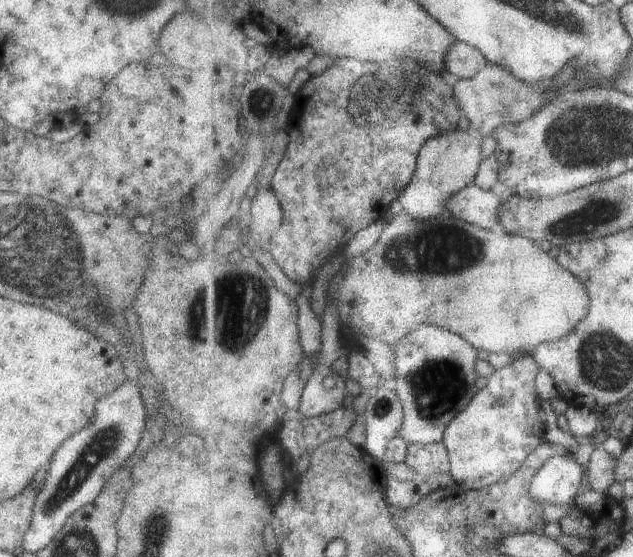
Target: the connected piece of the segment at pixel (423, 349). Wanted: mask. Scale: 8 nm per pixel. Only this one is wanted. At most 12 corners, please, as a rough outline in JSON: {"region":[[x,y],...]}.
{"region":[[428,325],[394,345],[409,444],[444,442],[478,349]]}

